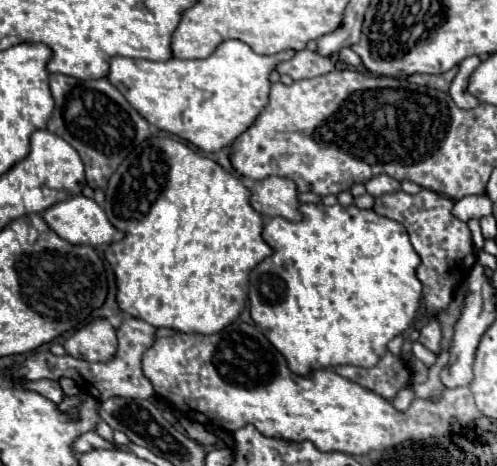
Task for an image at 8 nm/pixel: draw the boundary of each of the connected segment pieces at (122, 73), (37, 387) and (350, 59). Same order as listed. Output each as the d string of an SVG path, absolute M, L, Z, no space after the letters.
M226 40L222 42L208 58L204 60L166 60L166 62L152 62L152 60L130 60L116 56L110 60L108 82L120 90L120 94L138 110L142 118L154 124L160 130L166 130L204 152L218 152L230 146L260 114L260 110L268 104L268 90L270 82L268 76L276 62L290 60L296 52L286 50L276 56L260 56L252 52L240 40Z
M54 380L22 382L22 386L24 386L26 390L34 390L34 392L38 392L38 394L42 394L44 398L48 398L48 400L52 400L52 402L56 402L56 404L64 398L64 392L62 392L60 384L58 384L58 382L54 382Z
M343 48L339 51L339 59L340 61L351 67L361 67L362 61L360 57L352 51L350 48Z

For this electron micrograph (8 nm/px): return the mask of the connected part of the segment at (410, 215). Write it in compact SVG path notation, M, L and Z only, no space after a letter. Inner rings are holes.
M422 188L418 194L406 194L402 190L392 194L382 194L374 198L374 206L372 206L376 214L396 220L408 230L410 242L416 254L420 256L420 266L416 270L416 276L422 282L422 300L424 300L426 314L430 318L428 324L424 324L424 328L420 330L420 342L426 348L430 348L434 354L438 354L440 338L442 338L438 314L450 306L454 298L454 290L468 278L478 256L468 224L458 220L452 214L452 208L454 208L452 198L446 198L426 188Z

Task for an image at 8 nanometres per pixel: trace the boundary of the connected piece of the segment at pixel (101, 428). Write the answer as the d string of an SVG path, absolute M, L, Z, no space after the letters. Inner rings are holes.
M100 420L100 422L98 422L98 426L96 426L96 434L98 434L98 436L102 436L104 440L108 440L112 446L122 448L122 450L128 450L128 446L122 446L122 444L116 444L116 442L114 442L114 438L112 438L112 428L110 428L104 420Z

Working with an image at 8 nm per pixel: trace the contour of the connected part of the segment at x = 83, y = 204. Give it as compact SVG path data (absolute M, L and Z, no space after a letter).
M72 196L68 200L62 200L54 206L50 206L48 210L42 212L42 218L44 222L64 240L68 240L70 244L88 244L88 246L106 246L106 244L112 244L112 242L118 242L124 238L122 232L118 232L106 218L104 210L90 198L86 196Z

